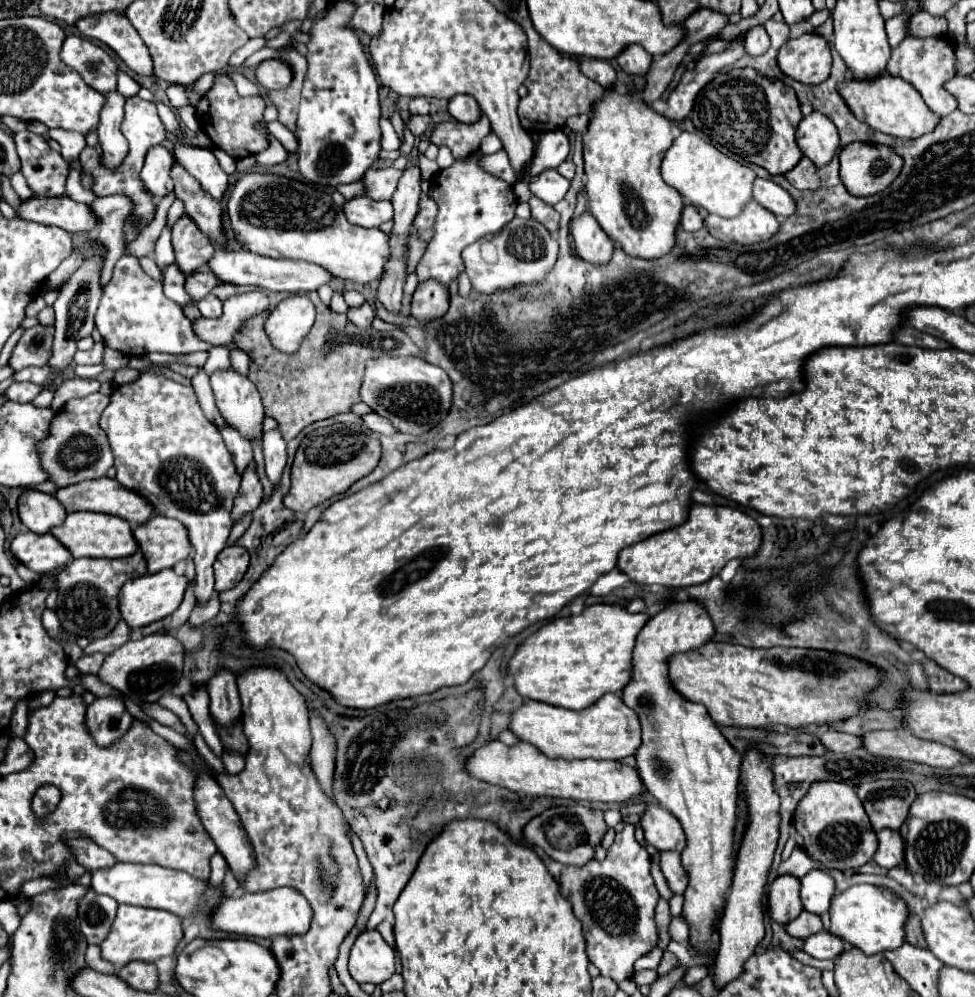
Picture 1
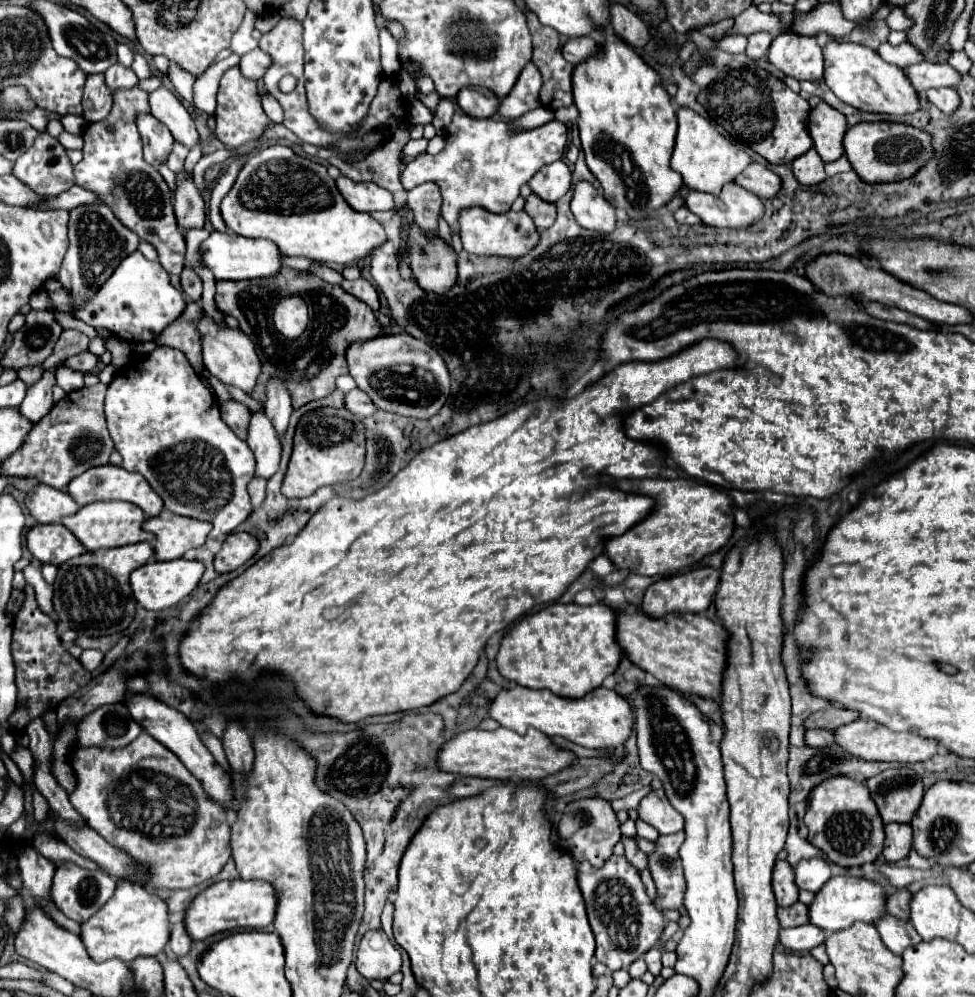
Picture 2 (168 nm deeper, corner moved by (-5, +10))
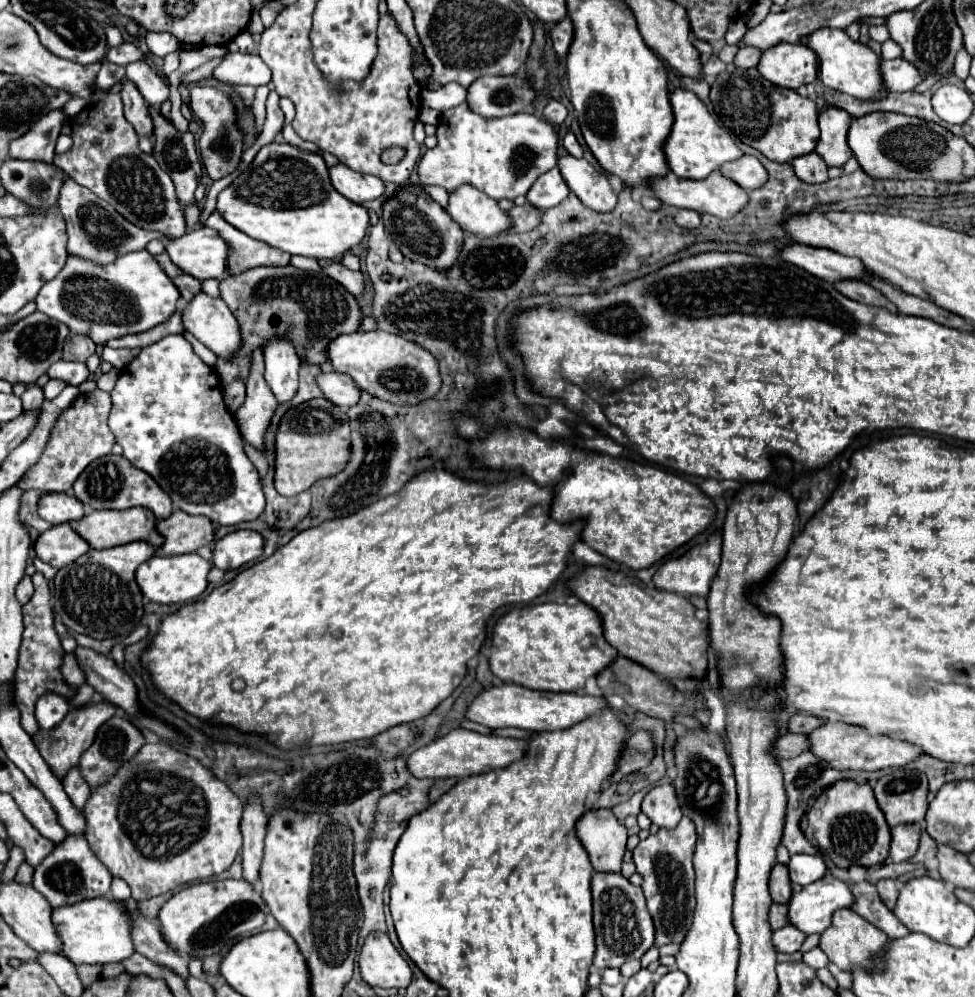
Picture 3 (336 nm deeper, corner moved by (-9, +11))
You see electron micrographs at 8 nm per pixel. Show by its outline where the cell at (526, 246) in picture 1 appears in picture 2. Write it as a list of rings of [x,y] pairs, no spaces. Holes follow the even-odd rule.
[[[470,207],[460,211],[460,239],[468,253],[474,255],[506,255],[506,257],[522,257],[534,245],[538,245],[538,231],[534,231],[534,223],[526,213],[490,213],[482,207]]]

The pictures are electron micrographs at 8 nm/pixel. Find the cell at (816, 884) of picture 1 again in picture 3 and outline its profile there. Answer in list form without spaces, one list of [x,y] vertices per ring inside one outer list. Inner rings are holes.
[[[796,854],[788,862],[788,870],[790,870],[790,880],[794,884],[806,886],[806,884],[812,884],[814,880],[820,880],[820,876],[826,874],[826,864],[822,856]]]

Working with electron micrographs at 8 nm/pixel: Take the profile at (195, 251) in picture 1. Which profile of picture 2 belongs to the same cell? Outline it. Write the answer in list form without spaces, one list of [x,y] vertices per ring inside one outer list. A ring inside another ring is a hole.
[[[182,169],[176,173],[176,191],[174,191],[174,213],[182,231],[192,227],[204,227],[206,223],[206,207],[200,191],[192,183],[192,175]],[[182,181],[182,191],[180,191]]]

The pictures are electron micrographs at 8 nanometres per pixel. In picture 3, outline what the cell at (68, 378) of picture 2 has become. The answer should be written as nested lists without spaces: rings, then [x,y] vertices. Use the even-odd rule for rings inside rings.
[[[50,378],[48,384],[44,386],[44,398],[46,398],[46,400],[56,398],[56,396],[62,392],[62,388],[66,388],[66,386],[68,386],[68,384],[62,384],[62,380],[54,380],[54,378]]]

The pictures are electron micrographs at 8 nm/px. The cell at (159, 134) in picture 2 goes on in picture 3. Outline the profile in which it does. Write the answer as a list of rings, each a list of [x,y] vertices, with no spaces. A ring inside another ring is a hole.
[[[122,80],[124,88],[122,88],[122,102],[124,102],[124,116],[126,120],[134,126],[134,130],[140,136],[152,138],[154,134],[154,124],[152,124],[152,116],[148,110],[146,100],[142,100],[142,94],[138,92],[138,88],[134,88],[134,84],[130,80]]]

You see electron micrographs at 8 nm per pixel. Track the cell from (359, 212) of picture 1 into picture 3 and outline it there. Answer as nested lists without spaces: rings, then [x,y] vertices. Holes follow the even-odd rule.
[[[336,164],[330,168],[330,180],[342,196],[346,196],[348,200],[352,200],[356,204],[364,204],[368,200],[382,198],[384,188],[386,188],[384,182],[378,180],[376,176],[354,172],[354,170],[346,168],[344,164]]]

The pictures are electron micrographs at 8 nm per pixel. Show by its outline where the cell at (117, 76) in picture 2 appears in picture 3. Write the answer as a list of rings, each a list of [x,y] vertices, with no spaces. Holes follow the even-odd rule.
[[[124,42],[120,48],[110,48],[106,60],[112,62],[112,64],[118,64],[118,66],[126,66],[126,64],[130,64],[130,62],[136,62],[136,60],[142,58],[142,56],[144,56],[144,54],[142,54],[142,50],[140,50],[136,44]]]

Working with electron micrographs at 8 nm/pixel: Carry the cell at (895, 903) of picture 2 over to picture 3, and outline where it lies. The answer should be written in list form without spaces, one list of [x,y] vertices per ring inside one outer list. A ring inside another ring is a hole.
[[[880,880],[878,884],[876,884],[876,888],[878,888],[878,892],[880,892],[880,898],[882,898],[882,902],[890,908],[890,910],[894,910],[894,904],[896,904],[896,900],[898,900],[898,884],[894,882],[894,880]]]

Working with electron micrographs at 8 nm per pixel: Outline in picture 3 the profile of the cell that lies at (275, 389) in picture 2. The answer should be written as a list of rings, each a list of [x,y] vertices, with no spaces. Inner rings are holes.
[[[274,338],[264,348],[264,380],[274,392],[278,404],[290,402],[298,392],[300,360],[294,346],[284,338]]]

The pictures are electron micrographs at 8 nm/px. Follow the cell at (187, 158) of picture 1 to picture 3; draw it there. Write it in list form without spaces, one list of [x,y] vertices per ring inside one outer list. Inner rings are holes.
[[[144,60],[128,64],[126,78],[136,84],[148,106],[160,108],[166,100],[170,100],[170,88],[156,76],[156,70]]]

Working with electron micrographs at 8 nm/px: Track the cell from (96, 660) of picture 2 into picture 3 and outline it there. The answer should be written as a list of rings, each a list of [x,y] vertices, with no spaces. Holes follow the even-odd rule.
[[[66,654],[66,656],[64,656],[62,676],[64,676],[64,680],[66,680],[68,684],[72,684],[72,686],[80,686],[80,684],[86,682],[86,680],[84,680],[86,676],[82,674],[82,668],[80,668],[80,664],[78,664],[76,654]]]

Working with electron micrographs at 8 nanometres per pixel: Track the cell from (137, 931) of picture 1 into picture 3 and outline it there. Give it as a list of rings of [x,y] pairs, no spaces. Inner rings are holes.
[[[110,896],[56,908],[52,920],[62,938],[66,958],[78,966],[80,964],[104,966],[112,962],[124,962],[128,956],[136,952],[132,942],[132,926],[130,926],[130,914],[134,910],[136,910],[134,904],[124,900],[114,900]]]

